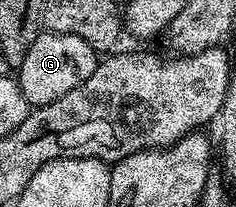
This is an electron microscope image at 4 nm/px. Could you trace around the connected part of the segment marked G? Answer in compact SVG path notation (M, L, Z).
M43 31L28 46L28 54L24 54L24 62L17 65L16 79L24 98L30 106L41 106L56 102L56 98L64 98L68 90L76 90L80 82L88 82L92 78L92 70L96 70L99 53L95 52L84 38L76 38L72 34Z

